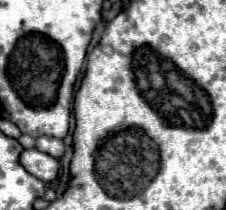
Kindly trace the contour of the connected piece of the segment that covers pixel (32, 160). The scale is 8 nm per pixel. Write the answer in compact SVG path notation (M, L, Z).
M38 149L22 151L20 163L24 165L24 169L26 169L30 175L42 179L44 183L52 181L52 179L58 175L58 167L60 167L60 165L58 165L58 159L46 155L46 153L38 151Z

